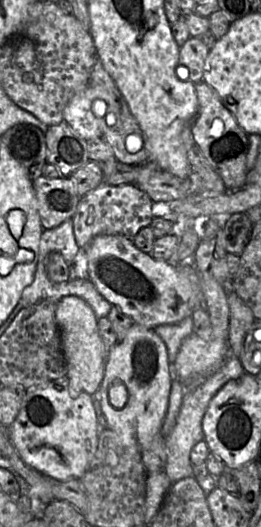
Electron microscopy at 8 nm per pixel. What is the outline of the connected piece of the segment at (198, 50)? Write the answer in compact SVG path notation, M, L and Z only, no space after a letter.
M189 37L180 47L176 67L178 78L183 81L189 80L194 84L204 81L204 66L209 50L200 37Z

